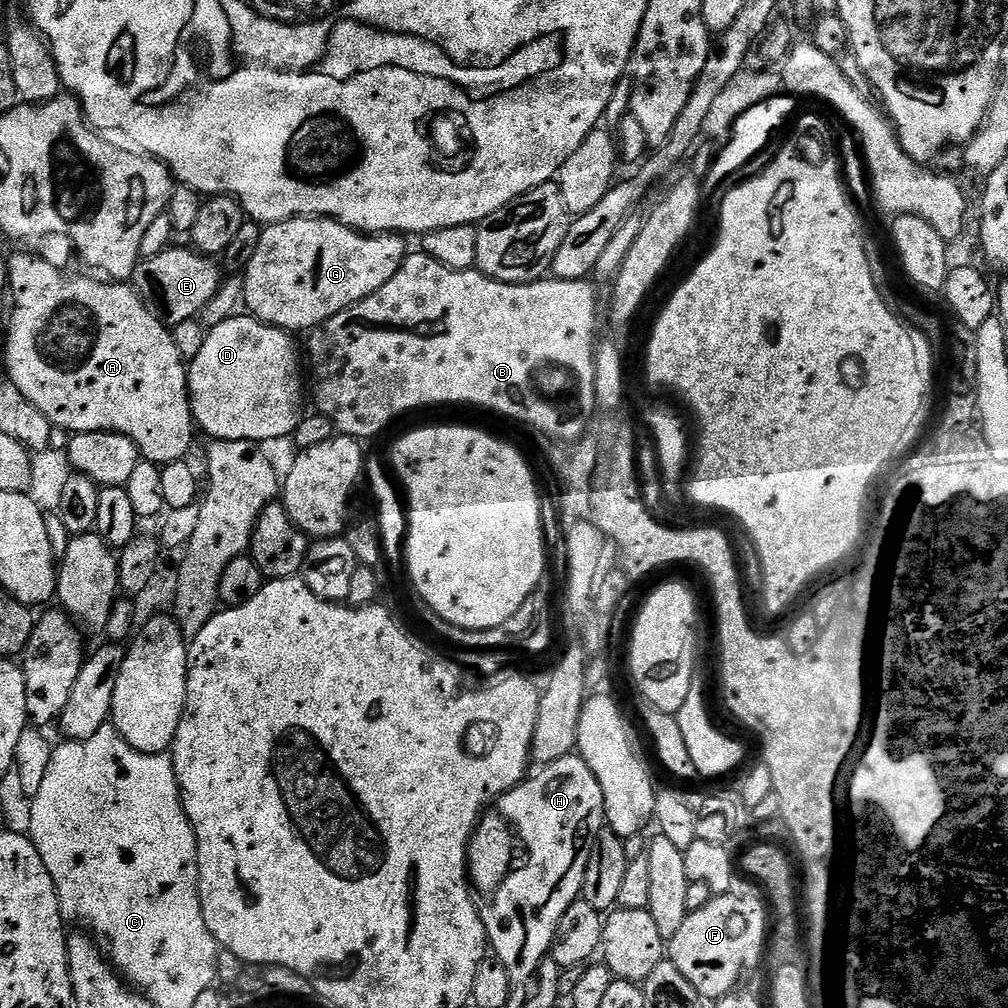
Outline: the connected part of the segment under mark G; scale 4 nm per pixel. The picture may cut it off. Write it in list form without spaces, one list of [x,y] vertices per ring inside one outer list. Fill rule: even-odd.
[[[302,216],[299,220],[284,220],[280,224],[269,224],[261,231],[258,250],[242,273],[243,303],[247,311],[263,324],[283,328],[289,334],[297,334],[305,328],[319,328],[351,304],[365,300],[377,292],[404,264],[410,248],[404,245],[400,234],[365,234],[347,228],[336,220]]]

